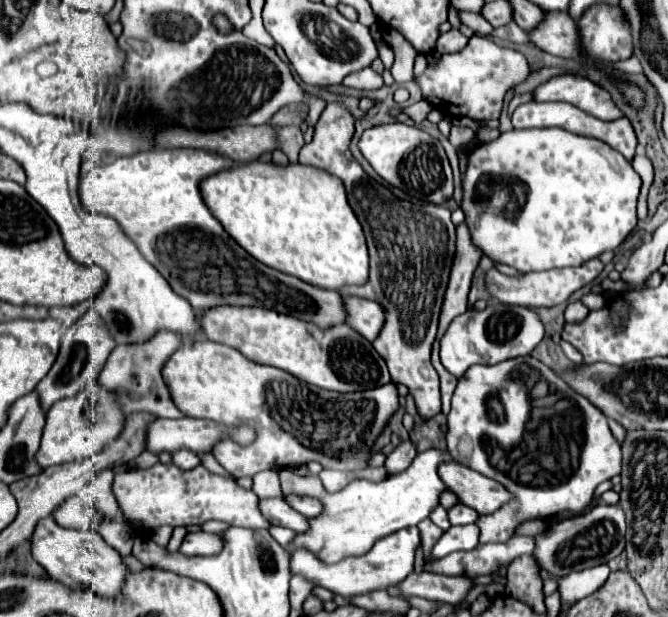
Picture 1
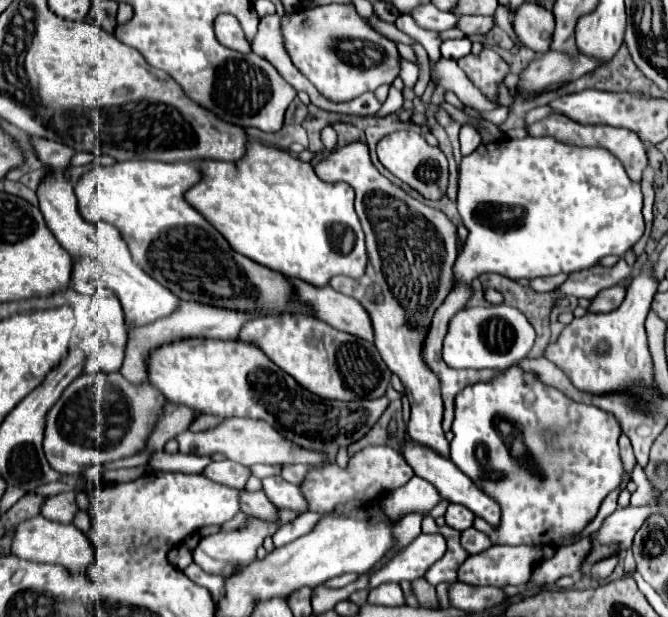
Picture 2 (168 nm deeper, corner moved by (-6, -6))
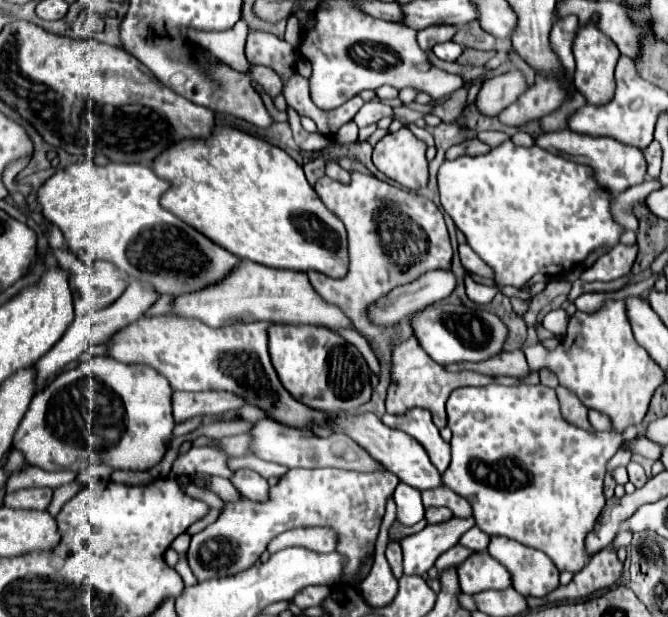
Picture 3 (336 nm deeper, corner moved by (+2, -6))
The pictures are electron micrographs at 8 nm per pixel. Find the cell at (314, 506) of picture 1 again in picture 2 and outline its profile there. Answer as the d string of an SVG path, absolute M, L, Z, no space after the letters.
M269 476L261 480L263 492L267 492L267 498L277 506L277 508L289 508L295 512L307 510L307 502L299 490L299 486L285 482L281 476Z

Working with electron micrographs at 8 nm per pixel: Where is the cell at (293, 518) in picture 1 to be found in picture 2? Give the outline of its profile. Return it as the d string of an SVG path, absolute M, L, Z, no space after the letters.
M241 490L239 504L241 504L241 512L245 512L249 516L257 516L263 520L275 520L275 516L277 516L277 508L267 500L267 496L261 490L259 492Z

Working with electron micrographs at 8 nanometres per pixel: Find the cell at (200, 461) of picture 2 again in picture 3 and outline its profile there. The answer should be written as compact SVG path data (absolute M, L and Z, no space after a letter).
M93 356L81 362L77 368L71 368L59 374L45 390L37 392L29 404L29 410L19 424L13 446L19 448L29 464L43 470L75 470L89 464L107 464L119 470L149 470L157 466L165 452L165 440L171 436L171 386L163 376L147 366L129 366L111 356Z

